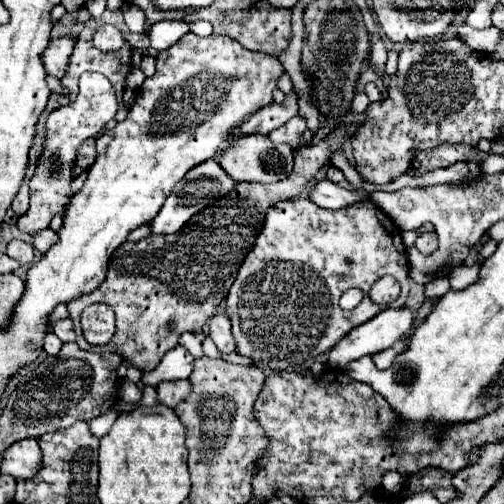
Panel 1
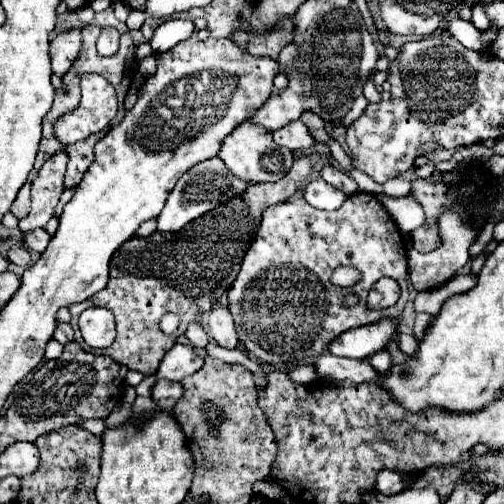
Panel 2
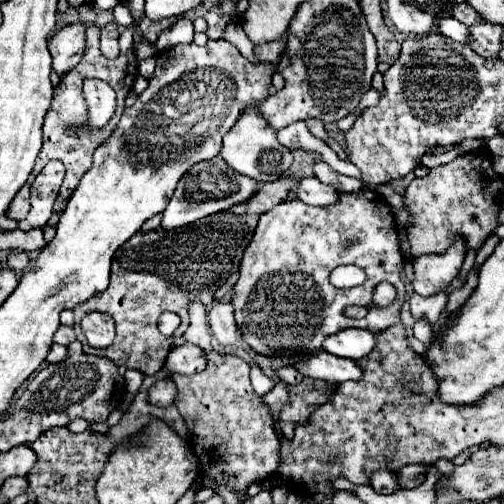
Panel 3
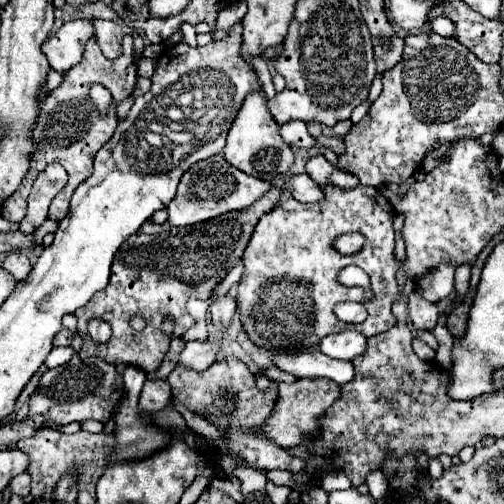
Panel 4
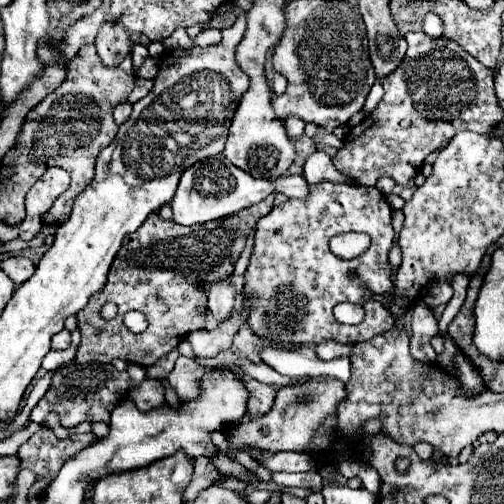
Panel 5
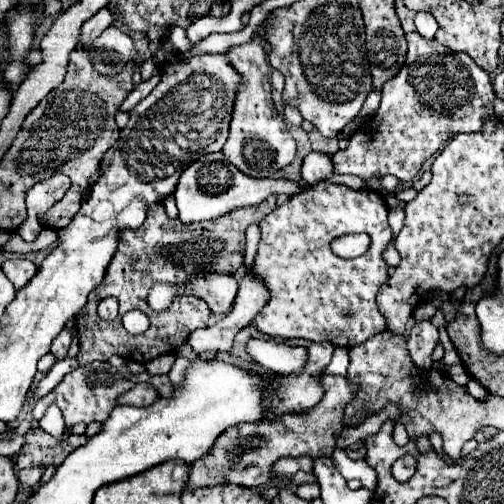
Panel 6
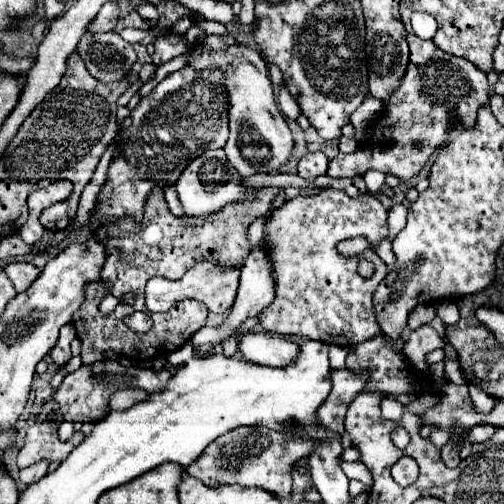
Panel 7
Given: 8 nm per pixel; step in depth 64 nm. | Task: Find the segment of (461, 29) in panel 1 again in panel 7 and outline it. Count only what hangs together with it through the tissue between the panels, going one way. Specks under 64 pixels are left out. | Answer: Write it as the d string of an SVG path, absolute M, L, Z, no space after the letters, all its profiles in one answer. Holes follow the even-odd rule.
M414 12L412 14L412 30L416 36L430 40L436 32L436 20L430 14L422 14L422 12Z

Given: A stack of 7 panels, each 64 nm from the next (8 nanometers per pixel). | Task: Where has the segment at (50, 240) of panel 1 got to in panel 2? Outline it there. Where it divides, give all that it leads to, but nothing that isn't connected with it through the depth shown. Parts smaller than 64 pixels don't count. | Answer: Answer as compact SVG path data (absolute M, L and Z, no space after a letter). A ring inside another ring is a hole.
M40 228L40 230L32 230L28 234L22 234L22 240L24 240L26 248L36 250L36 252L44 252L50 242L50 234L44 228Z

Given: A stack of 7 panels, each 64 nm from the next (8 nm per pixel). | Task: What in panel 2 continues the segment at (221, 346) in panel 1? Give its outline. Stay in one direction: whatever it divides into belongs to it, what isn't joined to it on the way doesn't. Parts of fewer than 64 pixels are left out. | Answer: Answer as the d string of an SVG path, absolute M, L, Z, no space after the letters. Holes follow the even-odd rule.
M216 306L216 308L210 310L208 328L210 328L210 336L216 340L218 346L236 348L238 336L236 336L234 320L232 320L232 316L230 316L226 306Z

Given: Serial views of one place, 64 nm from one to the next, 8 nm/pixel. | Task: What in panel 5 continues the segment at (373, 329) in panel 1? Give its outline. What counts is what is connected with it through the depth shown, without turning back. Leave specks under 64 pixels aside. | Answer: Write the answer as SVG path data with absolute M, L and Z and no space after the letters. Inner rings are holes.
M326 340L322 344L318 344L314 348L316 356L320 356L320 360L332 360L336 356L350 356L352 354L352 348L354 344L340 344L340 342L332 342L332 340Z

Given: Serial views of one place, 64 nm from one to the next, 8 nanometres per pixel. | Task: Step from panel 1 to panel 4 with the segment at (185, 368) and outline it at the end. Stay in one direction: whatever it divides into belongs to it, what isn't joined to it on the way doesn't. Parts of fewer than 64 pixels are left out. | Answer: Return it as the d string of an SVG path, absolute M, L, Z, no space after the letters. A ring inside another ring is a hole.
M190 340L190 342L186 342L178 362L182 366L188 366L188 368L194 368L200 372L216 362L218 350L220 350L220 344L214 340Z

